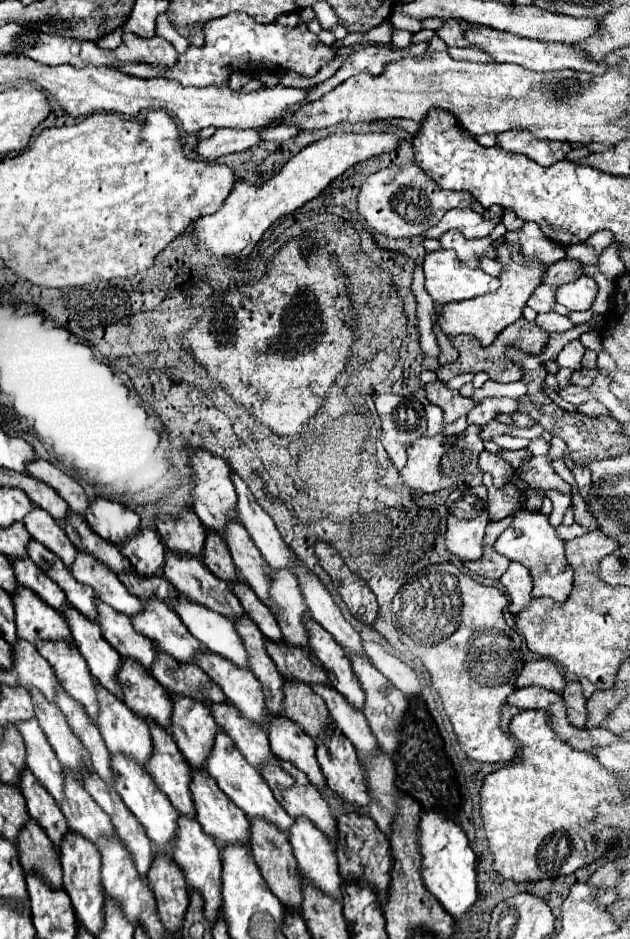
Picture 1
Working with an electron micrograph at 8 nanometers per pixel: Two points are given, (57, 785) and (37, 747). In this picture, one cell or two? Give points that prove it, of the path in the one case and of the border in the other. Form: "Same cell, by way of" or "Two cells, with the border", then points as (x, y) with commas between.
Same cell, by way of (49, 774)

